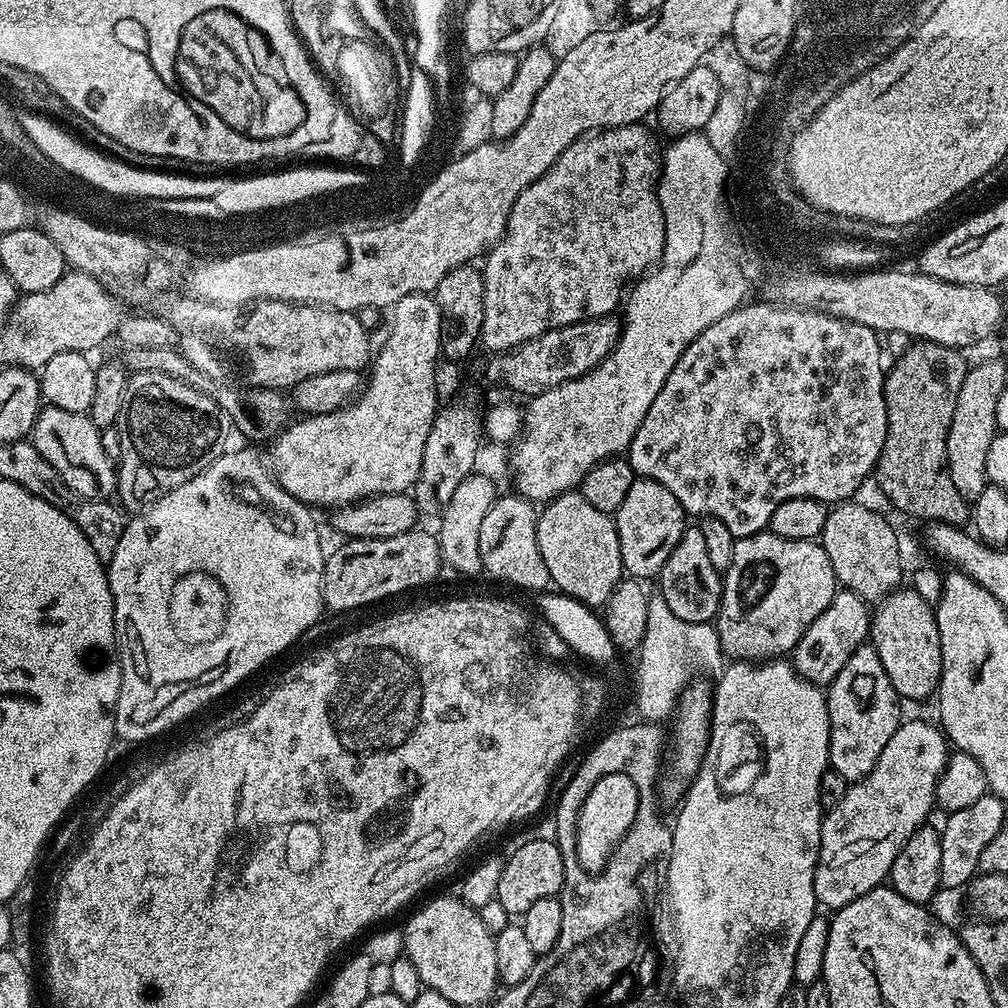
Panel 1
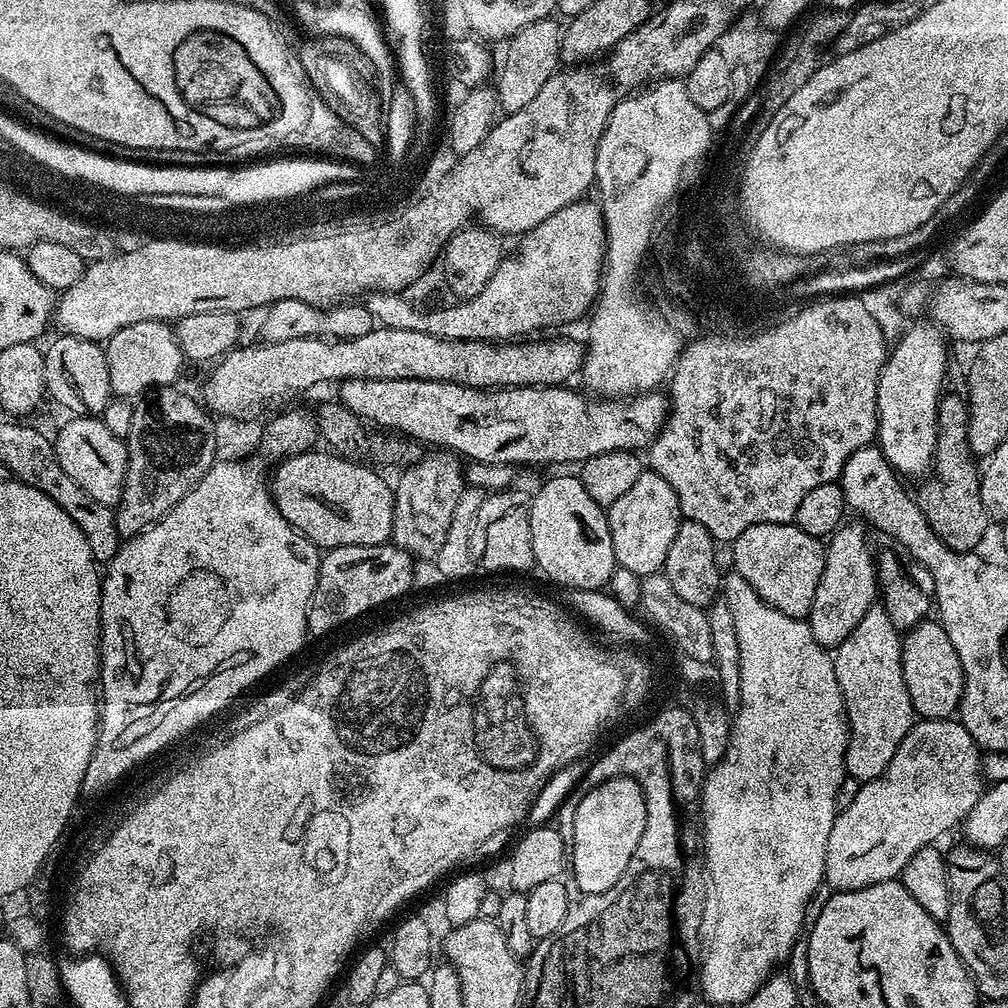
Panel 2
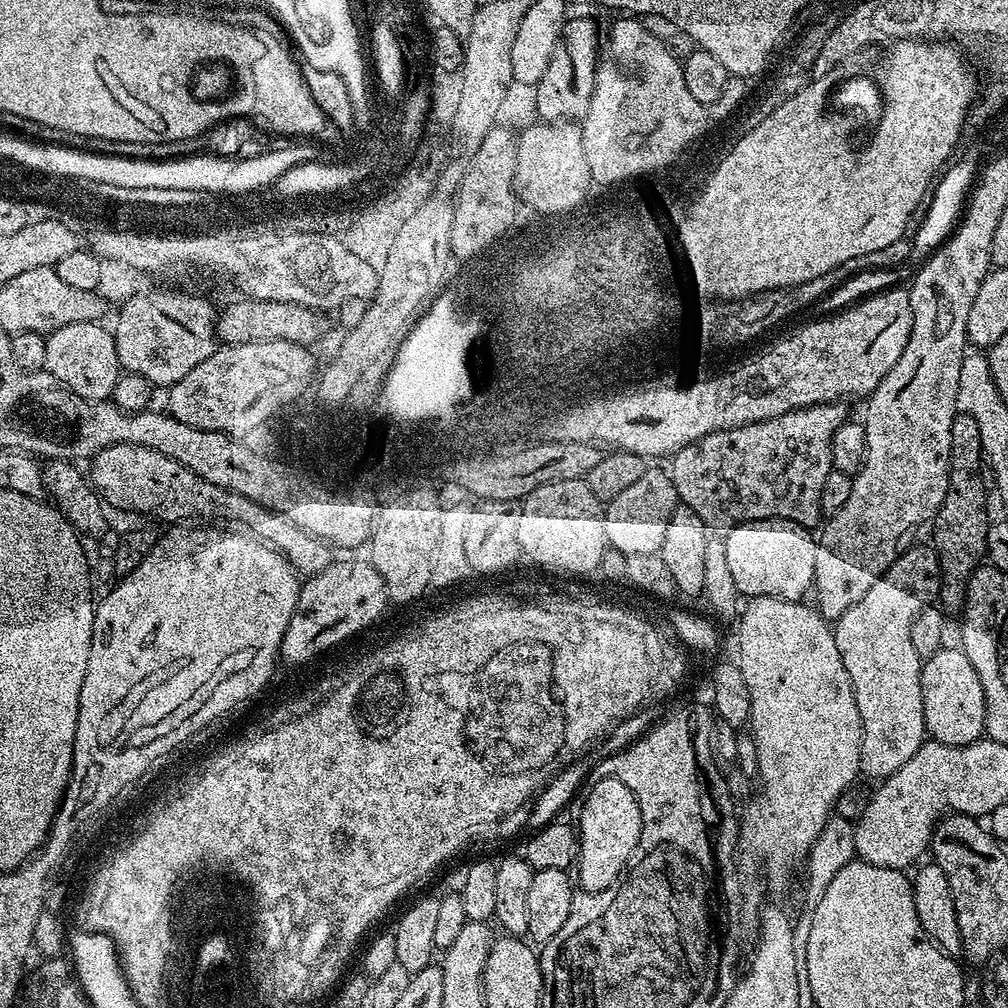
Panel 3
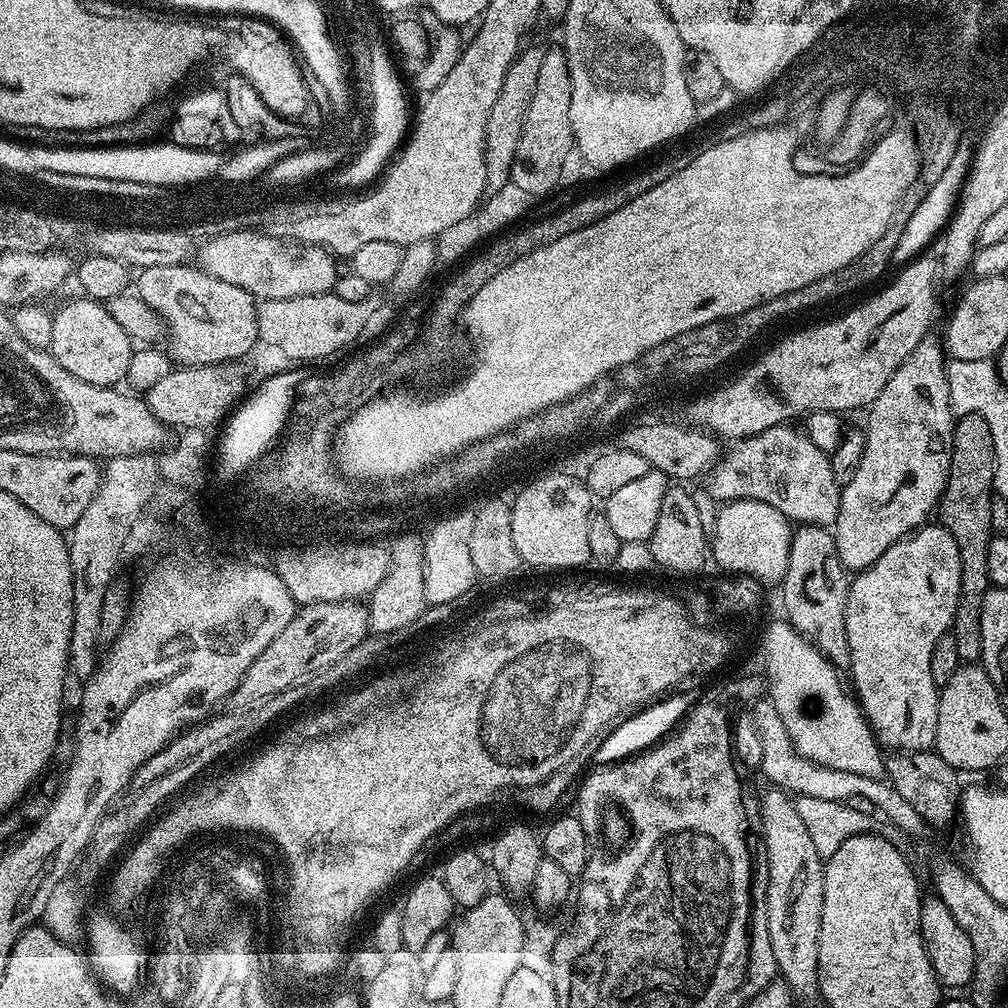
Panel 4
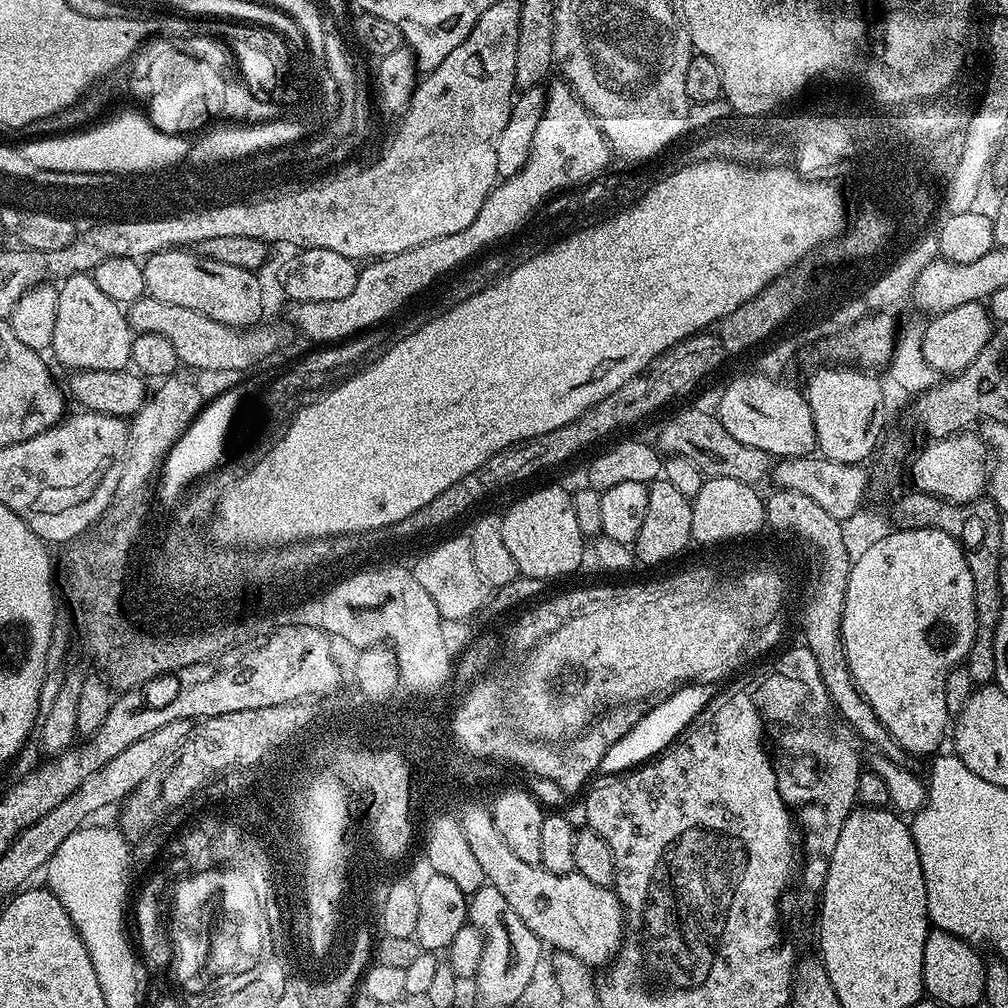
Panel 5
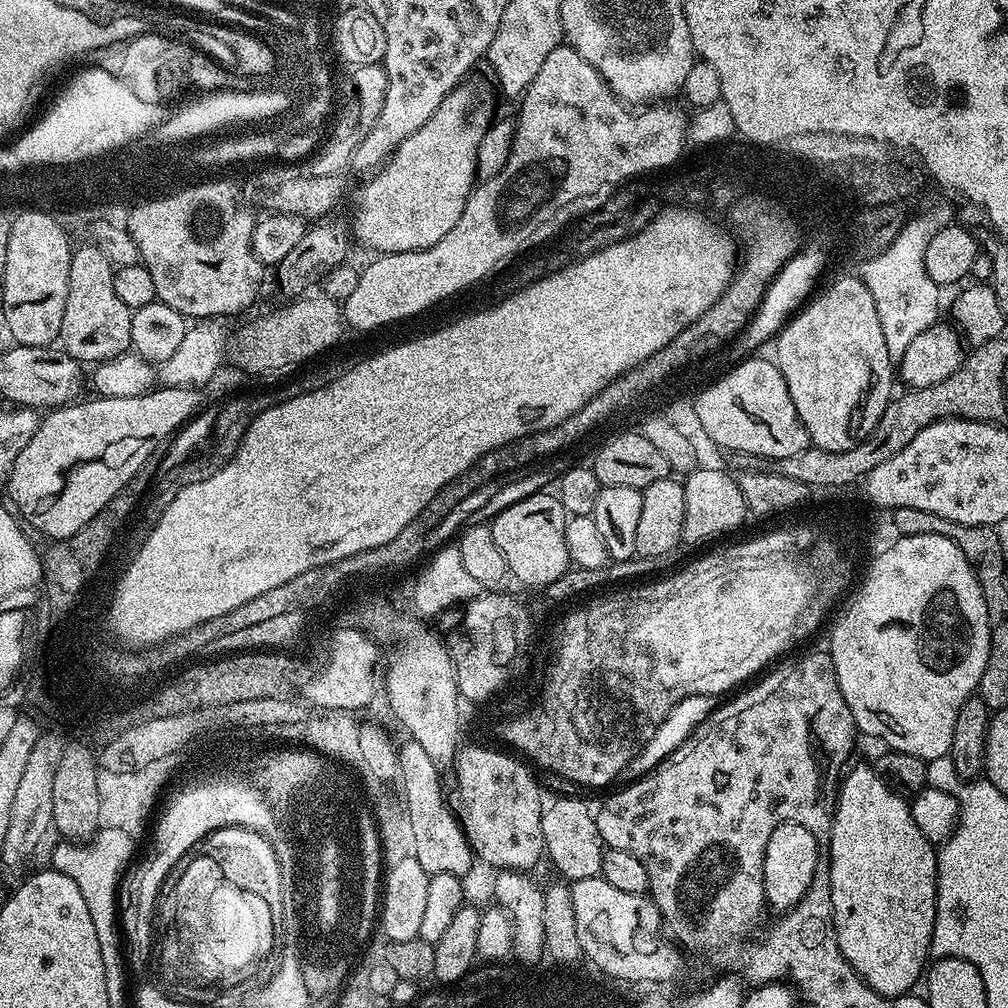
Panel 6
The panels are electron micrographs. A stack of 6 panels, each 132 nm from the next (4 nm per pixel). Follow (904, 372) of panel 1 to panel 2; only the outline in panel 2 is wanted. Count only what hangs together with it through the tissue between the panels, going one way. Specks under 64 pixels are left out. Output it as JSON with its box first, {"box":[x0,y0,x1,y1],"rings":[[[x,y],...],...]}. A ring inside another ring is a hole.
{"box":[918,395,990,552],"rings":[[[945,395],[940,401],[936,419],[936,457],[930,471],[923,477],[924,485],[918,492],[918,503],[926,522],[955,552],[971,552],[979,549],[990,521],[986,506],[982,506],[980,472],[968,448],[968,405],[963,399]]]}

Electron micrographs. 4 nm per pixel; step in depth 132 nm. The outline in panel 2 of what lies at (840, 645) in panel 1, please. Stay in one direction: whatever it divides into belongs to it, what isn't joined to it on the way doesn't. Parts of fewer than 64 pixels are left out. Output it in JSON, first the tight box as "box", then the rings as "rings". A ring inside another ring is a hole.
{"box":[806,523,878,650],"rings":[[[855,523],[841,524],[827,541],[824,573],[818,582],[818,590],[814,590],[814,602],[806,617],[814,638],[829,650],[835,650],[850,635],[854,626],[873,611],[872,603],[878,600],[876,560],[868,541],[869,529],[863,523]]]}

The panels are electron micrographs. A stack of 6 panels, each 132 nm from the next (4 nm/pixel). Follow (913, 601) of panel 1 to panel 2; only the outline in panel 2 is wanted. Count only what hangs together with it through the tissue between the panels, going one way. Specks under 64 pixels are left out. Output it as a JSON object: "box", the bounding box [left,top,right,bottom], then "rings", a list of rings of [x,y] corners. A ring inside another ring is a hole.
{"box":[898,619,964,720],"rings":[[[935,619],[921,620],[903,633],[904,645],[900,648],[898,666],[906,678],[906,690],[910,690],[913,713],[922,720],[946,720],[957,715],[964,671],[958,662],[958,653],[950,643],[950,634]]]}

